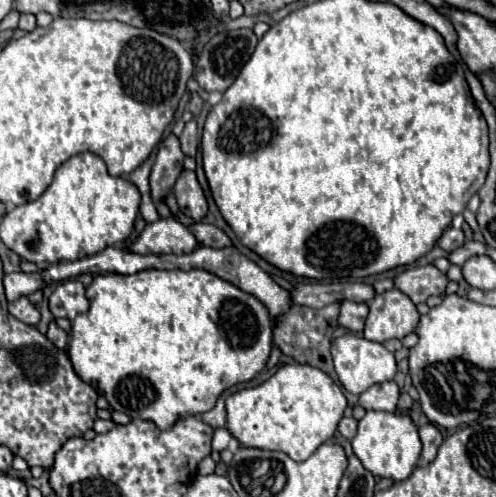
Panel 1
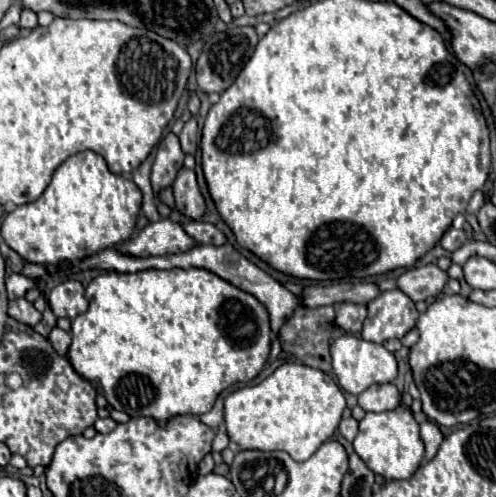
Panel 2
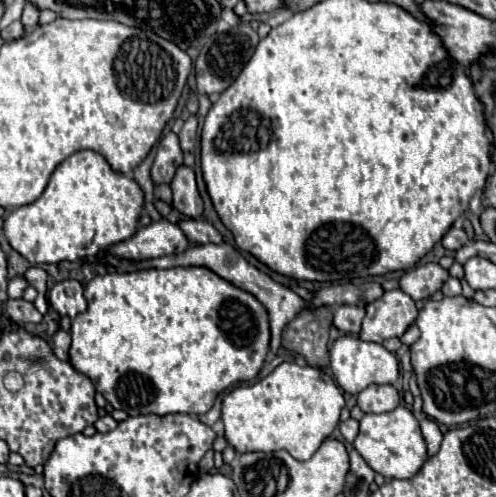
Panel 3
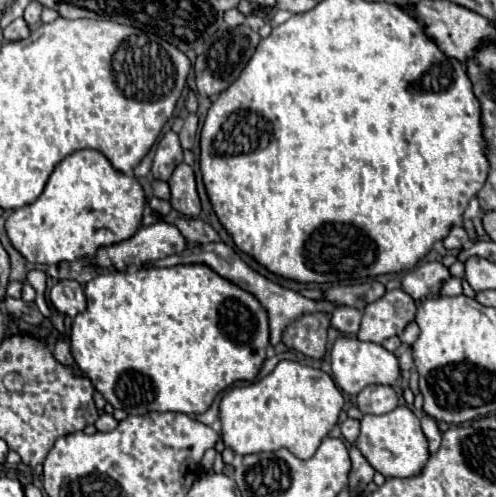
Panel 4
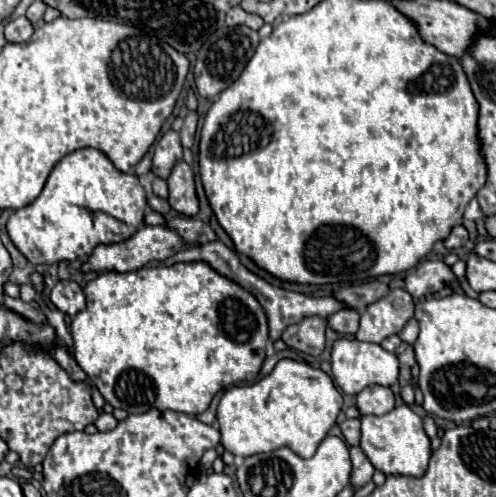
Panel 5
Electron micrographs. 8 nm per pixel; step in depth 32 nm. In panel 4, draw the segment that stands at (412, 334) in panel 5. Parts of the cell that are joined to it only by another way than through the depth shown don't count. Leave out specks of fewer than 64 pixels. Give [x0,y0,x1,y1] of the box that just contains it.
[400,320,420,344]

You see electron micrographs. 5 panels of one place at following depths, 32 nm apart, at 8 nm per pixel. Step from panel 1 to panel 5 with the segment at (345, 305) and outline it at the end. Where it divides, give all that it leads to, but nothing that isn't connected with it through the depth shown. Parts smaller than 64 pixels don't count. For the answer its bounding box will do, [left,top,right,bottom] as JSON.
[328,308,360,336]

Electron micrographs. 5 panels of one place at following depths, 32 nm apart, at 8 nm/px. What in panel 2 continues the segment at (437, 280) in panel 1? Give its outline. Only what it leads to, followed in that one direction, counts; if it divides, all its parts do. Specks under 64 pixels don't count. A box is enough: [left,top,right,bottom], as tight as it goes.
[398,264,448,302]

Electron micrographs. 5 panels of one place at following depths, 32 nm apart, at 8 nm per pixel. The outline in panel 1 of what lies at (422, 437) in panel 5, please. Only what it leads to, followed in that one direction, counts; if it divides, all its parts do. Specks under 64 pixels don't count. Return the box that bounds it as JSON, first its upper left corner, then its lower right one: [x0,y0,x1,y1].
[352,412,422,480]

